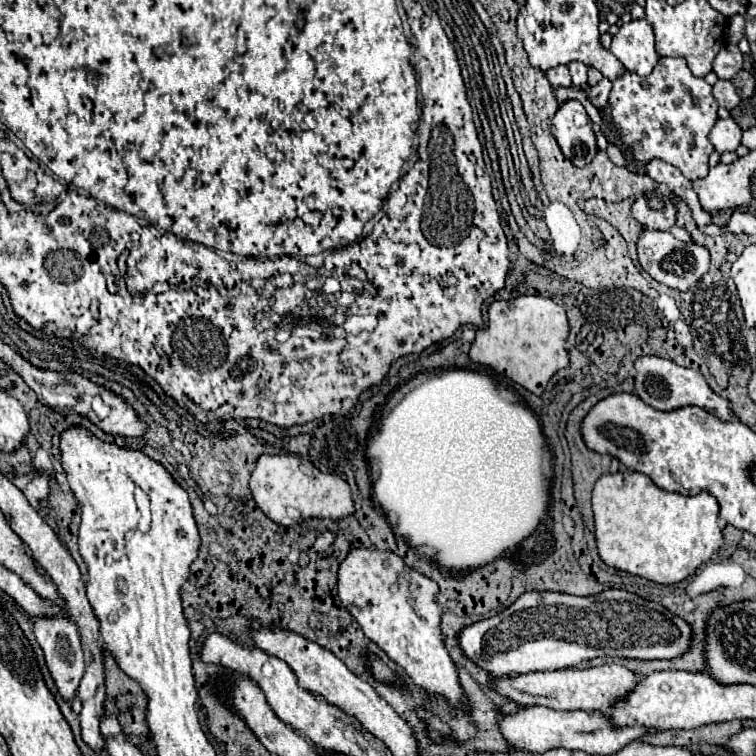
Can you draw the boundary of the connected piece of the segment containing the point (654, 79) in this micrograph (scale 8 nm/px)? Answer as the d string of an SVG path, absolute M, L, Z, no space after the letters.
M660 57L648 77L626 71L612 83L612 121L622 129L624 143L642 163L658 157L682 171L690 181L708 175L708 155L714 151L708 133L716 123L716 99L704 79L696 79L684 59Z

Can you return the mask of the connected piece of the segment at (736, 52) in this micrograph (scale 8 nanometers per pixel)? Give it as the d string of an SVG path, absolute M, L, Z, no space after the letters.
M726 45L714 59L714 73L718 79L732 79L742 69L742 51L738 45Z

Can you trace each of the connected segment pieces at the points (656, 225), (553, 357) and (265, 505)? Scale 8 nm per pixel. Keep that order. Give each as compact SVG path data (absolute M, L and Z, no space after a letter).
M650 193L642 195L632 205L632 217L646 229L668 231L676 223L676 207L670 197Z
M520 295L510 301L494 301L488 309L488 319L488 325L476 331L468 353L472 361L492 367L534 395L542 395L550 377L568 367L568 351L564 349L568 319L562 305L540 295Z
M260 455L250 477L250 489L258 507L276 523L292 525L310 517L340 519L354 513L348 483L330 473L320 473L310 461L296 455Z

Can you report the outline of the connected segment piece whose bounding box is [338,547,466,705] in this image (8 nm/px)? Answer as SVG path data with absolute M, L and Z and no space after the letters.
M350 547L338 569L338 597L354 615L364 635L392 661L396 661L416 687L422 687L432 695L444 695L452 705L456 705L460 699L466 701L466 697L458 683L456 665L442 641L442 607L436 595L438 585L422 573L410 569L402 557L392 551Z

